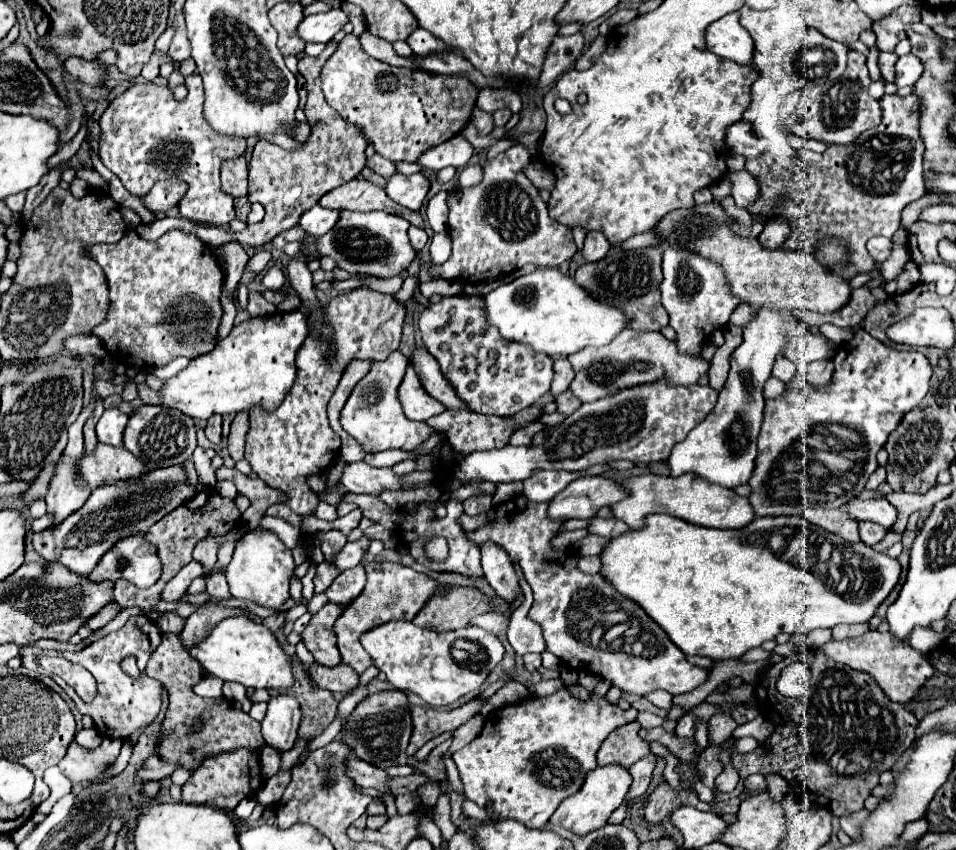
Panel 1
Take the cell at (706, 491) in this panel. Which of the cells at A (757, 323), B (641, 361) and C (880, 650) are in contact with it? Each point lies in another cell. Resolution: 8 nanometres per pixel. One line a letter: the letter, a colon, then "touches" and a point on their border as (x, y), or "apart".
A: touches (703, 478)
B: apart
C: apart

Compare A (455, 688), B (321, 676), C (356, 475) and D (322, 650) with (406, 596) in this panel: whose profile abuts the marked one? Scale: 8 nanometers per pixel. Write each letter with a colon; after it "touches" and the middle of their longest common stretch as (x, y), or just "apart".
A: touches (375, 627)
B: touches (350, 667)
C: apart
D: touches (335, 636)

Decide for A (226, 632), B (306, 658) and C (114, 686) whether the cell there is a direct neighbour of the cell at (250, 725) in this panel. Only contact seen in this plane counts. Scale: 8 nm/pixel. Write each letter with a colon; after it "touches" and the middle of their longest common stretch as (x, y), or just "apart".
A: touches (196, 660)
B: apart
C: touches (148, 662)

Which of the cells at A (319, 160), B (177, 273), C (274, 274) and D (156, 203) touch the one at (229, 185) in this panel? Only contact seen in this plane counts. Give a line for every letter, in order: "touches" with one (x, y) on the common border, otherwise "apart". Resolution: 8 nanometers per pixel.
A: touches (247, 179)
B: apart
C: apart
D: apart

